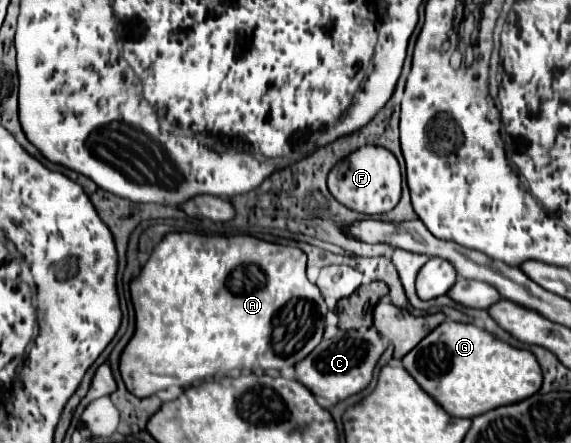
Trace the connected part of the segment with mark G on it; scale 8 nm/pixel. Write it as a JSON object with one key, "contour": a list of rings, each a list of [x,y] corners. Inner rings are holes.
{"contour":[[[445,321],[431,331],[403,359],[403,367],[417,385],[451,415],[471,419],[507,403],[523,401],[541,389],[541,369],[531,351],[515,349],[485,329]]]}

